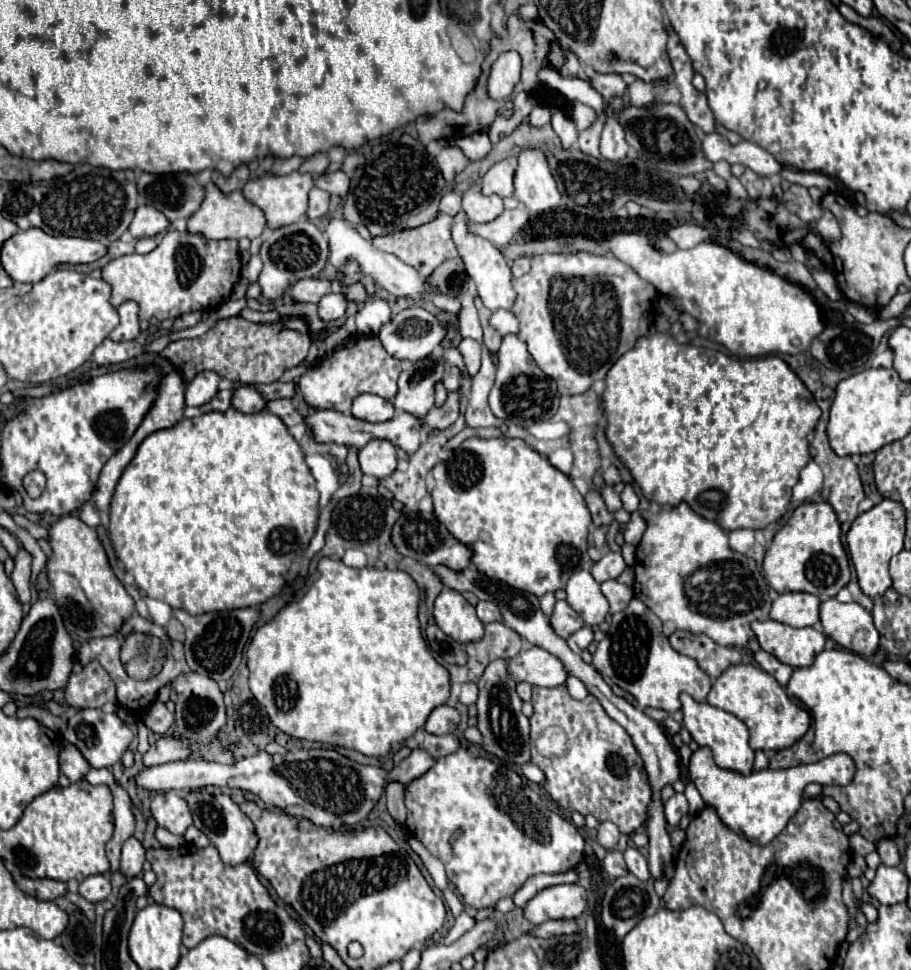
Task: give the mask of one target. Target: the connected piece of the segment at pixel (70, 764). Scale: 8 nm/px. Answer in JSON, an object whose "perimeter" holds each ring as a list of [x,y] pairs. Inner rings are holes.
{"perimeter":[[[66,744],[60,752],[60,770],[68,776],[70,782],[78,782],[86,776],[90,764],[86,762],[86,758],[82,758],[82,754],[78,754],[78,750],[74,750],[74,746]]]}

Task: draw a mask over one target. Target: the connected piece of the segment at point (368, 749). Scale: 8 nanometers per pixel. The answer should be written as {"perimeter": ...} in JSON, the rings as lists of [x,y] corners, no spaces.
{"perimeter":[[[346,550],[342,562],[340,560],[336,562],[332,558],[322,558],[318,562],[320,576],[306,590],[306,596],[300,598],[300,600],[290,602],[268,624],[264,624],[264,626],[260,626],[256,630],[256,634],[252,638],[252,644],[248,648],[250,690],[256,696],[256,700],[266,708],[270,722],[274,726],[278,726],[282,732],[286,732],[286,734],[290,734],[294,738],[328,742],[328,744],[334,744],[334,746],[352,748],[352,750],[362,752],[364,756],[386,756],[390,752],[390,746],[394,742],[404,742],[406,738],[414,736],[414,732],[424,726],[428,714],[436,706],[442,706],[442,704],[448,702],[448,698],[450,698],[450,676],[448,676],[448,670],[432,658],[432,654],[426,648],[426,640],[422,638],[420,624],[418,624],[418,602],[420,602],[418,584],[406,572],[402,572],[402,570],[364,568],[366,564],[368,564],[368,560],[366,560],[366,554],[362,550]]]}

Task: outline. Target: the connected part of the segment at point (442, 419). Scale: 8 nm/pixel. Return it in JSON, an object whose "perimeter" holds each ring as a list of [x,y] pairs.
{"perimeter":[[[460,388],[454,392],[448,392],[448,400],[442,408],[432,408],[424,416],[424,430],[434,430],[434,428],[448,428],[460,414]]]}

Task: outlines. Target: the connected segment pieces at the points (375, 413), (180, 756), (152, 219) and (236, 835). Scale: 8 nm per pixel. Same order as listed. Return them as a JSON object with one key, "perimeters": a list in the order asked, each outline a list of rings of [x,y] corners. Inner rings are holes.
{"perimeters":[[[[360,394],[358,398],[354,398],[352,414],[366,422],[386,422],[394,418],[396,410],[394,404],[386,398],[380,398],[376,394]]],[[[162,736],[144,754],[144,766],[158,766],[174,760],[184,760],[184,758],[190,758],[190,754],[192,750],[188,748],[188,742],[184,738]]],[[[138,206],[136,216],[134,216],[134,220],[132,220],[128,230],[130,230],[130,234],[134,238],[158,236],[168,228],[168,224],[170,224],[168,218],[162,212],[154,210],[152,206]]],[[[188,792],[186,802],[190,806],[194,826],[198,830],[202,830],[212,840],[212,844],[220,852],[222,862],[226,862],[228,866],[238,866],[242,862],[248,862],[248,858],[256,850],[258,836],[254,832],[254,824],[250,822],[250,818],[238,808],[238,804],[232,802],[230,796],[226,796],[226,794],[212,796],[212,794],[202,794],[202,792]]]]}

